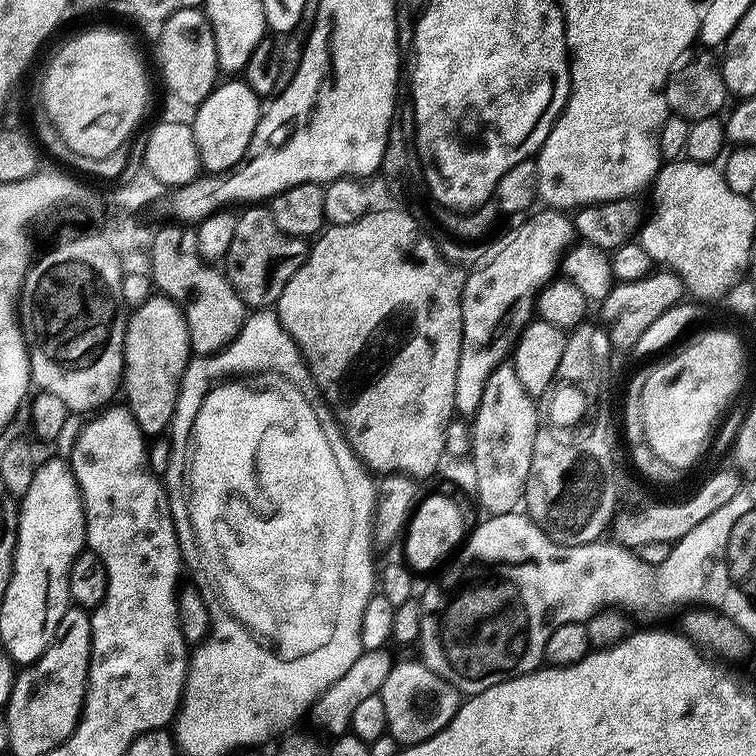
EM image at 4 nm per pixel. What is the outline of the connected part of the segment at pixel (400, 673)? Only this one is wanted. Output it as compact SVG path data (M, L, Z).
M419 659L393 663L390 678L378 693L386 705L387 735L396 739L397 745L421 744L441 732L460 709L462 694L450 681L434 674Z

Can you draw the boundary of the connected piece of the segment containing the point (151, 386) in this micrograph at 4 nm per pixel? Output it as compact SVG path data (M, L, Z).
M155 294L149 300L144 300L136 309L131 309L124 329L124 378L122 381L122 396L125 396L126 407L132 417L140 423L145 437L152 438L159 432L169 431L172 416L176 412L176 399L180 393L180 380L190 359L188 342L188 327L184 315L174 301L163 294Z

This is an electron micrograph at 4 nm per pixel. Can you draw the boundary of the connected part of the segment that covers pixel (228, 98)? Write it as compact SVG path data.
M243 79L225 80L228 81L217 83L212 93L201 104L195 105L196 117L190 120L200 155L200 167L208 174L227 174L249 155L248 147L262 115L261 97L256 96Z

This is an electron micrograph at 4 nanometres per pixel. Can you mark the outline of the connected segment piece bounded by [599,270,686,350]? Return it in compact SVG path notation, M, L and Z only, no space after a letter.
M656 270L641 280L625 280L617 283L612 293L599 305L603 327L606 329L613 349L631 350L638 338L667 308L681 303L686 289L679 276L667 270Z

